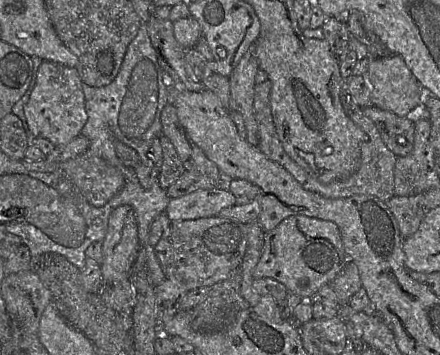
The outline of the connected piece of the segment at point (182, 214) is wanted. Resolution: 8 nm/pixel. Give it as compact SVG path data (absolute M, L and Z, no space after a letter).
M220 184L220 186L212 189L197 190L188 195L170 199L165 214L171 222L197 220L216 217L223 209L233 205L236 205L235 196L227 189L227 184Z

